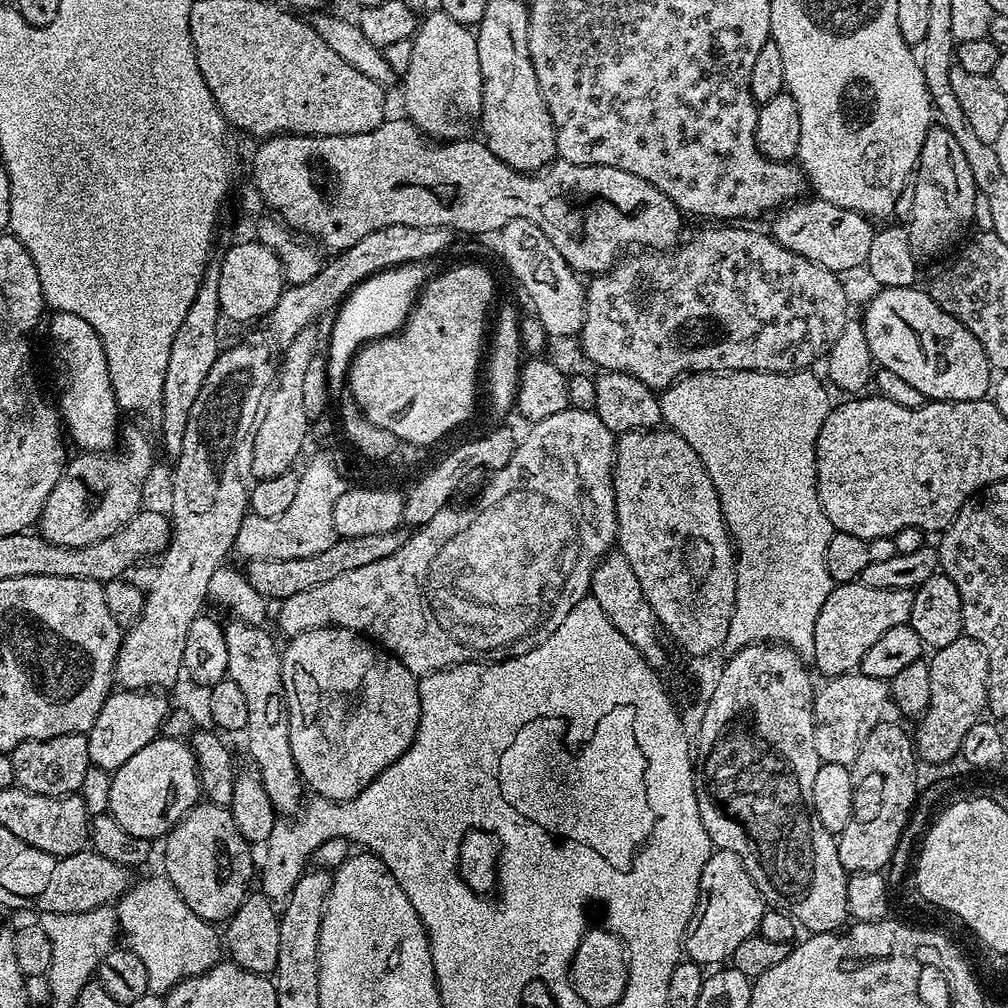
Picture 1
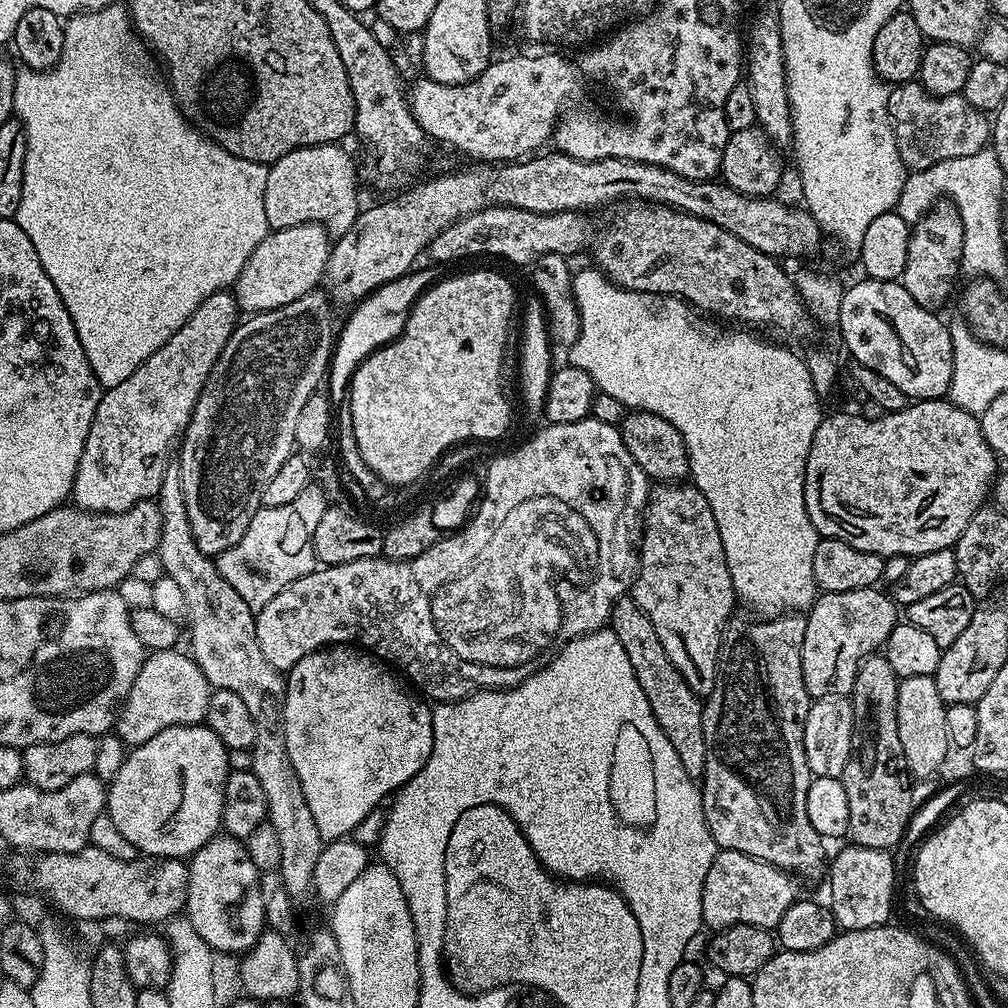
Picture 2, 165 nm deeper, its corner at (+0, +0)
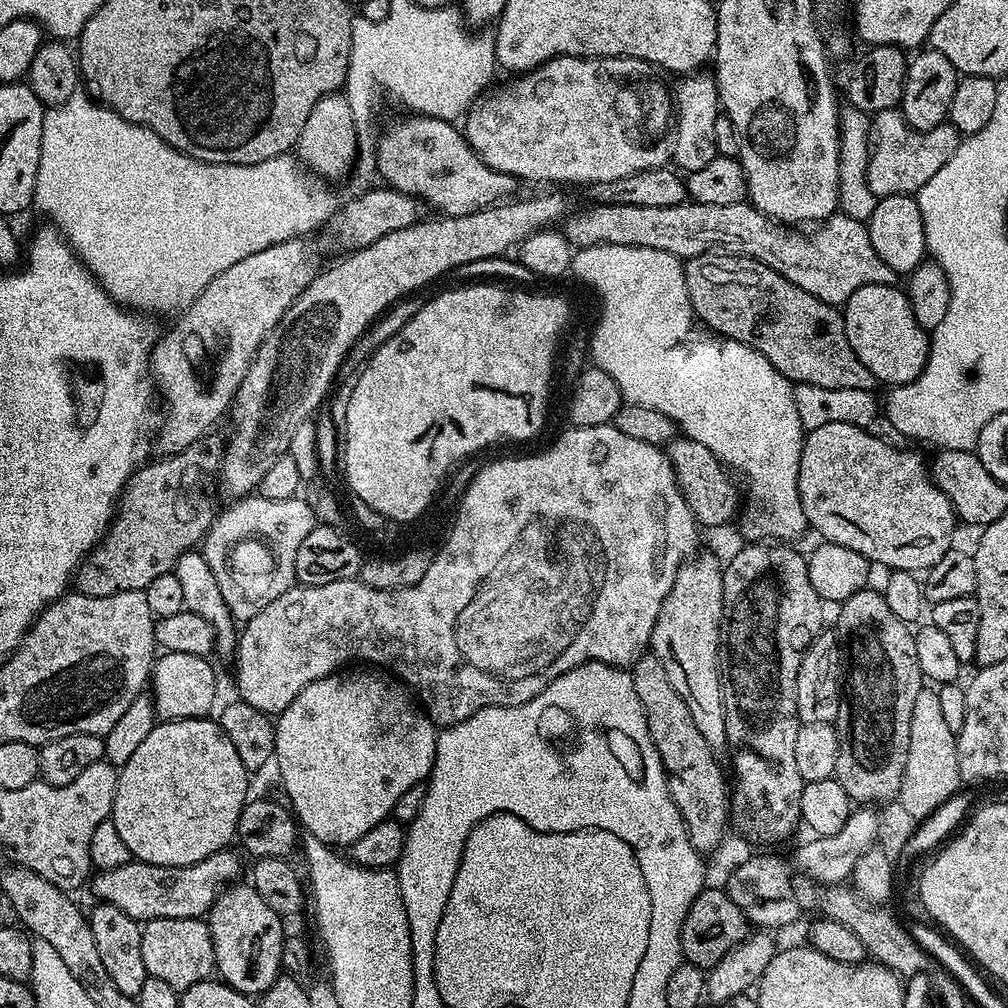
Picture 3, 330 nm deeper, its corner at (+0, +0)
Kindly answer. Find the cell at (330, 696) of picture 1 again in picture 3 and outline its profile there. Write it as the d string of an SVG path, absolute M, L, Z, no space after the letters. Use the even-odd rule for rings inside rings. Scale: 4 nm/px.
M337 670L326 678L318 678L318 682L310 682L274 720L274 764L280 767L287 803L299 827L329 846L350 846L362 838L366 830L374 830L374 826L389 819L398 798L402 798L410 786L424 784L432 775L436 757L437 725L399 679L380 670L348 671L352 670Z

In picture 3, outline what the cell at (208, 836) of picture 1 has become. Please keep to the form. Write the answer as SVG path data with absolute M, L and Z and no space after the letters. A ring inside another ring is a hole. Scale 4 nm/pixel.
M234 882L212 903L206 917L214 942L215 971L234 990L259 997L282 975L282 950L286 937L285 921L262 899L248 882Z

